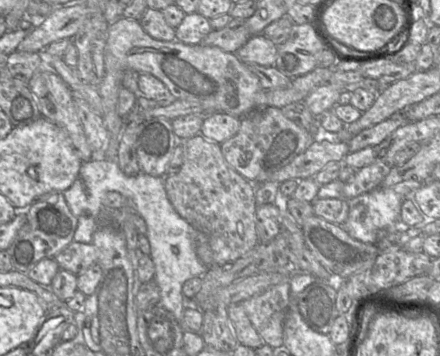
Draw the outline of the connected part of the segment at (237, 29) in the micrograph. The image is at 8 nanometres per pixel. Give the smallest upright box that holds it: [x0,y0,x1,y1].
[200,19,251,54]

